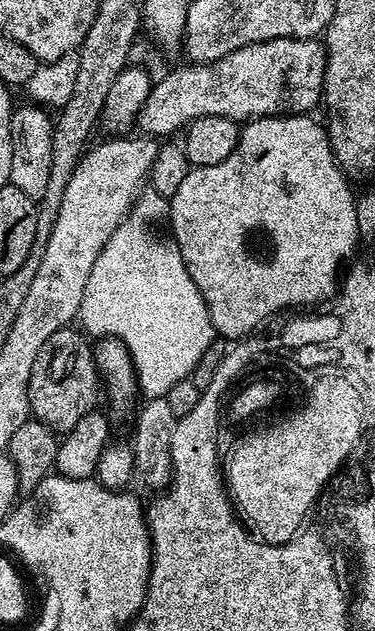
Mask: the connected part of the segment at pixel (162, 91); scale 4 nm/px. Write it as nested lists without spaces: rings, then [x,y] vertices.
[[[319,38],[270,39],[234,49],[213,63],[189,62],[187,66],[153,82],[152,90],[135,121],[135,126],[141,127],[145,136],[161,137],[160,135],[168,135],[171,131],[180,131],[193,119],[200,117],[226,117],[247,121],[260,119],[263,115],[302,115],[311,112],[311,107],[321,102],[324,93],[326,57],[323,42]]]

